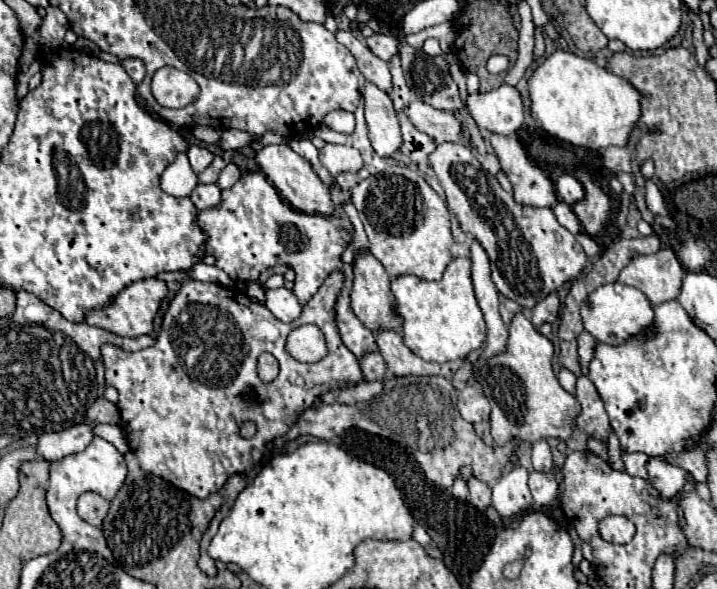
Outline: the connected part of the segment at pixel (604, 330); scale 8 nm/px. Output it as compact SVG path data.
M609 282L599 286L581 304L583 326L599 342L611 342L611 344L623 342L623 338L629 338L631 334L639 334L643 326L651 326L651 318L653 318L653 308L647 296L641 290L619 282Z

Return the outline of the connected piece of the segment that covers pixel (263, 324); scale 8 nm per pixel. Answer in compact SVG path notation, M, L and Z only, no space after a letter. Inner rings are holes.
M333 270L313 300L303 308L301 316L295 322L285 324L277 320L267 306L253 302L239 288L187 280L169 304L155 346L139 352L125 352L117 346L105 344L101 348L105 360L105 380L119 392L117 406L121 406L121 426L141 470L155 474L173 486L195 494L197 498L207 498L207 494L219 492L227 484L229 476L253 470L261 462L267 444L273 438L283 436L295 424L295 418L299 418L299 414L305 412L321 394L363 382L365 378L359 360L349 348L345 348L335 324L335 304L341 288L343 272ZM301 324L317 324L325 334L329 352L315 364L301 364L285 350L287 334ZM261 352L271 352L279 360L279 376L269 384L261 382L257 376L257 358ZM245 420L251 420L257 426L257 434L251 440L239 436L239 424Z

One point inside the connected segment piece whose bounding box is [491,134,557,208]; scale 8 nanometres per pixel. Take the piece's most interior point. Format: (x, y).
(531, 187)

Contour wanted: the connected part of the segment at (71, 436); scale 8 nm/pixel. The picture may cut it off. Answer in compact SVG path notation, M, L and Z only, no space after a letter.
M85 422L61 432L41 434L37 440L37 452L49 462L57 462L63 460L65 456L83 452L91 442L91 438L93 438L93 424Z

